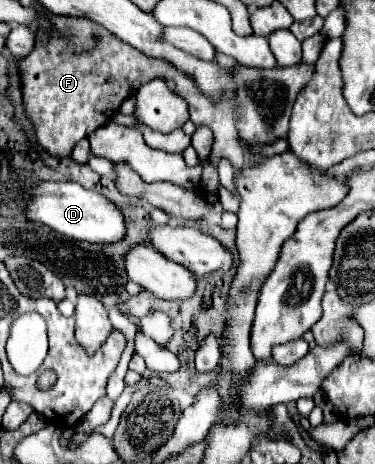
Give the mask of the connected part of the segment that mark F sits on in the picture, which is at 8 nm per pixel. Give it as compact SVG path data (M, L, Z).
M53 16L53 24L57 24L57 28L69 28L73 36L69 36L69 40L65 40L65 36L45 36L45 40L35 42L33 52L17 64L23 82L27 116L37 128L39 144L49 154L71 156L75 144L101 128L101 124L105 124L111 114L119 110L121 102L133 96L141 84L161 78L167 82L169 90L187 100L191 122L205 124L213 130L215 142L211 150L211 164L217 166L219 158L229 158L237 170L243 168L245 150L235 128L237 118L233 106L227 102L213 104L195 88L193 80L175 66L137 52L133 46L117 40L109 30L101 28L101 24L93 24L93 20Z

